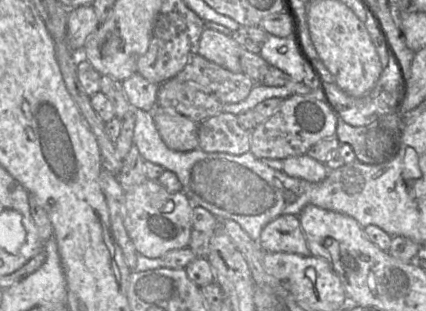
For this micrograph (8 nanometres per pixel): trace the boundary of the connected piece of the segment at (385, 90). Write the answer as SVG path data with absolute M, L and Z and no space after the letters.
M389 59L387 67L382 70L378 81L366 95L353 97L342 91L336 83L323 81L321 85L321 97L329 103L339 118L347 124L355 127L366 126L384 115L396 112L395 104L404 80L405 76L399 62L395 64L393 59Z

